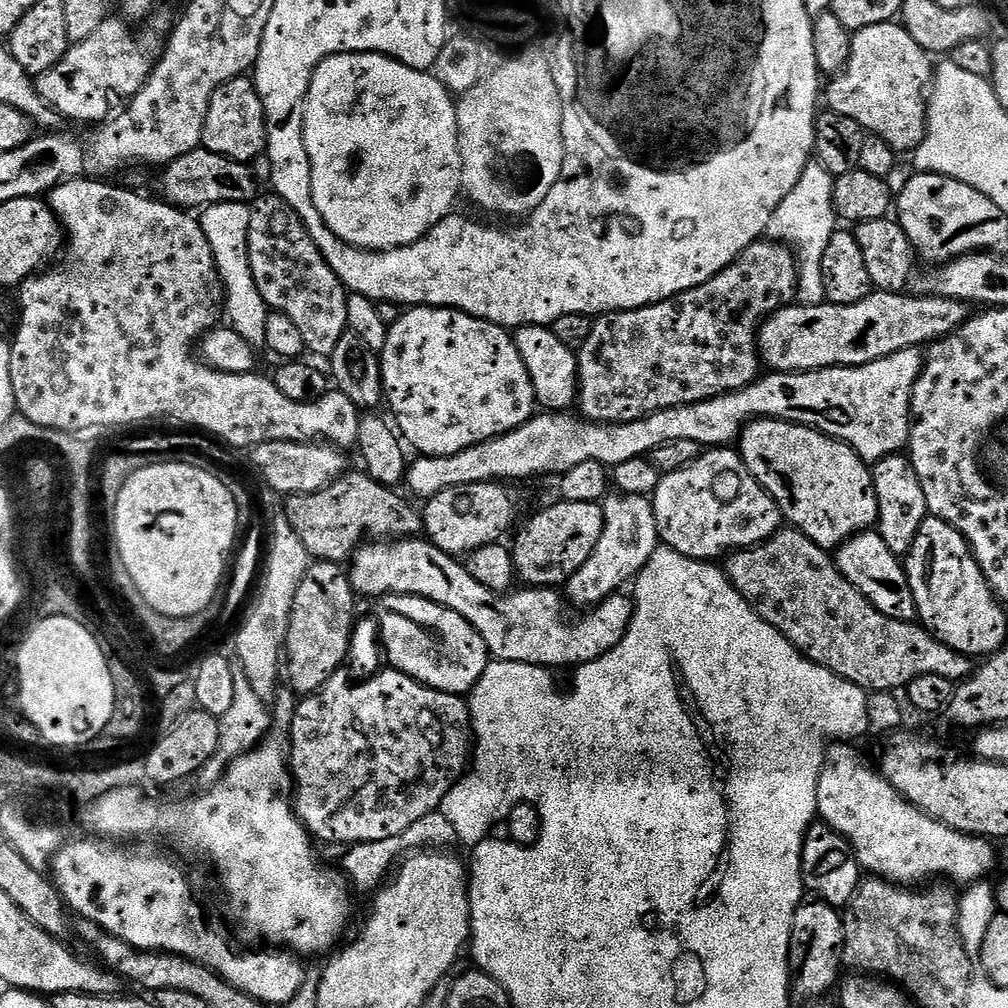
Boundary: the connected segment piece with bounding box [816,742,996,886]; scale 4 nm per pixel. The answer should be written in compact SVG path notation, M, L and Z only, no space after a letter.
M840 742L833 743L825 751L824 765L816 783L816 810L823 823L829 824L842 838L846 838L865 873L888 880L891 884L920 886L943 878L945 881L953 880L948 881L953 885L971 886L983 881L987 877L984 875L996 864L996 852L985 837L955 832L950 826L930 818L886 783L879 771L873 765L871 768L852 746L845 746Z

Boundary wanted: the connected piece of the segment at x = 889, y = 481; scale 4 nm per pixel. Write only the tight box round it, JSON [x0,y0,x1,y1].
[872,455,930,558]

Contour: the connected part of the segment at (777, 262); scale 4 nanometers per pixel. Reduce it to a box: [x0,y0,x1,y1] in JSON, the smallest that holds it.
[576,238,800,424]

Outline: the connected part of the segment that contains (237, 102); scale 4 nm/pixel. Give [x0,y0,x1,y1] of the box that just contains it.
[202,79,268,162]

